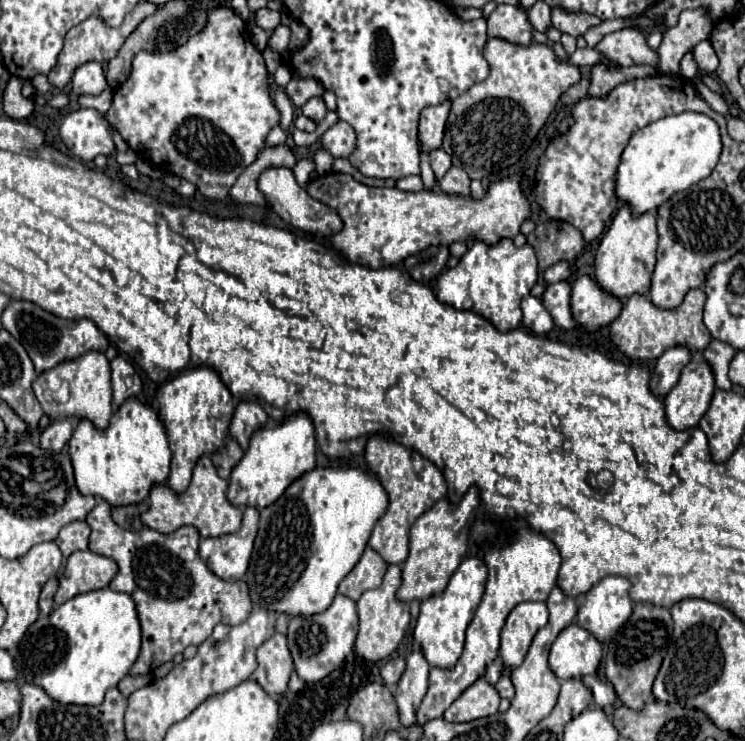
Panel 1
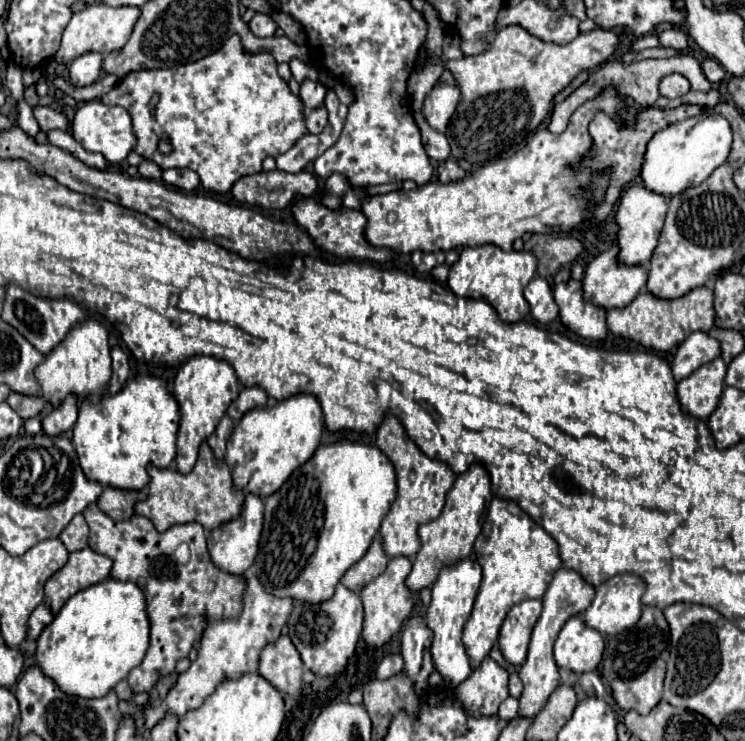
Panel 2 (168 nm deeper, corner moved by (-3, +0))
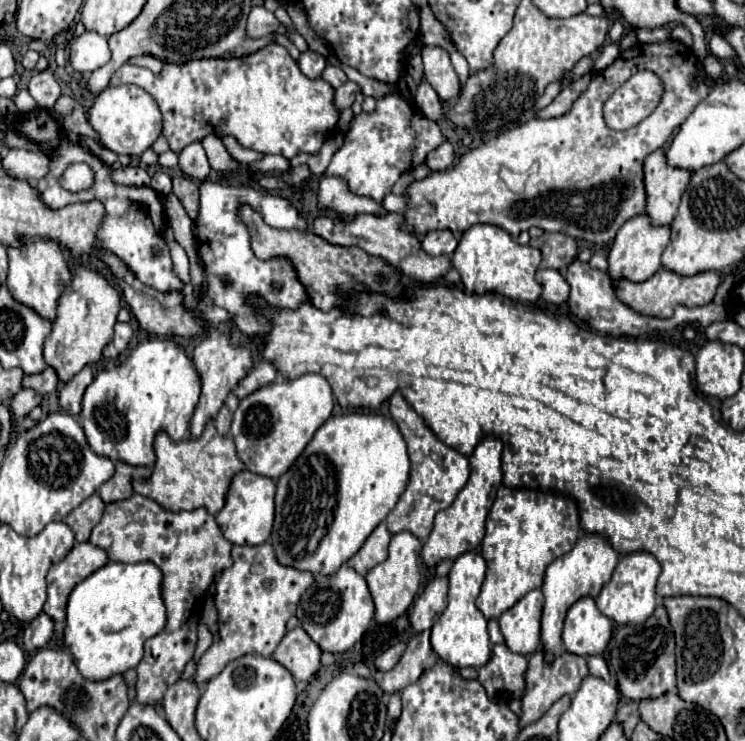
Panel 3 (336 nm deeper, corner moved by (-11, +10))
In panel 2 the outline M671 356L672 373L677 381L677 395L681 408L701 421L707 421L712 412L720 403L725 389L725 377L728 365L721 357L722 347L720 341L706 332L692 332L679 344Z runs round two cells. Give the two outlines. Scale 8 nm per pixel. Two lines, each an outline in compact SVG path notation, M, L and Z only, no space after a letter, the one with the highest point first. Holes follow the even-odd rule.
M692 332L679 344L671 356L672 373L676 381L690 376L694 370L717 357L721 357L720 341L706 332Z
M717 357L694 370L690 376L677 381L678 401L683 411L707 421L720 403L727 369L724 359Z

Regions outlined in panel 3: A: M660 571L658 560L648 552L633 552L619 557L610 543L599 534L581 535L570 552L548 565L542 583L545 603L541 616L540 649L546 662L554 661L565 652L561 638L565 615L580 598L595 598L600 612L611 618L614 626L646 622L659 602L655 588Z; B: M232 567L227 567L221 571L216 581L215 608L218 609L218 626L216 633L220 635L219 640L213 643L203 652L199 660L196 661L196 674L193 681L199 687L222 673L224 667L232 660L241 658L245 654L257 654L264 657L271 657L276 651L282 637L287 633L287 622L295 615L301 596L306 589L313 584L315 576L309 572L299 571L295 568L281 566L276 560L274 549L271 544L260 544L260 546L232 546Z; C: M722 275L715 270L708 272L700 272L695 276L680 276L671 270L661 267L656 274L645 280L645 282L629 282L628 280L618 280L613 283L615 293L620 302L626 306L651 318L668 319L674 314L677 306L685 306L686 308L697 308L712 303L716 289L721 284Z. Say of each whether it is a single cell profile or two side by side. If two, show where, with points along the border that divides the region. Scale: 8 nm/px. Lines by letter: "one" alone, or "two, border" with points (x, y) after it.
A: two, border (619, 557), (609, 580), (601, 588), (595, 599)
B: one
C: one

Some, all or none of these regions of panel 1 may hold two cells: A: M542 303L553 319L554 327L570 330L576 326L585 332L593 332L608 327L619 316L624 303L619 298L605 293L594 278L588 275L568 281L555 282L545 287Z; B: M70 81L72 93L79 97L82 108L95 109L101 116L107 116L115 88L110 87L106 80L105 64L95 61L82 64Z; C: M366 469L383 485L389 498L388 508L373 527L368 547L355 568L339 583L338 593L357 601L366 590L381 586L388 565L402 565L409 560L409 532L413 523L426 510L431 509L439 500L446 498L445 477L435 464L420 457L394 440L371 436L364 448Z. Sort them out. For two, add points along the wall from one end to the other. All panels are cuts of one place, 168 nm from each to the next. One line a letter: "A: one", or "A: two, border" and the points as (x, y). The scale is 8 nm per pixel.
A: two, border (571, 282), (569, 309), (572, 319), (577, 325)
B: two, border (110, 87), (107, 87), (101, 93), (81, 95), (79, 97)
C: two, border (368, 547), (378, 555), (387, 565)

